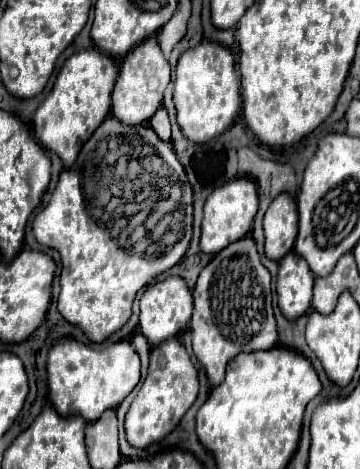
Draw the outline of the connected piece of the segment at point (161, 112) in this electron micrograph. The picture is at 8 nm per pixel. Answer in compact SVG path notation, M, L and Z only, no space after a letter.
M158 107L154 117L148 121L148 125L158 133L160 139L170 141L170 117L168 117L168 111L164 107Z

